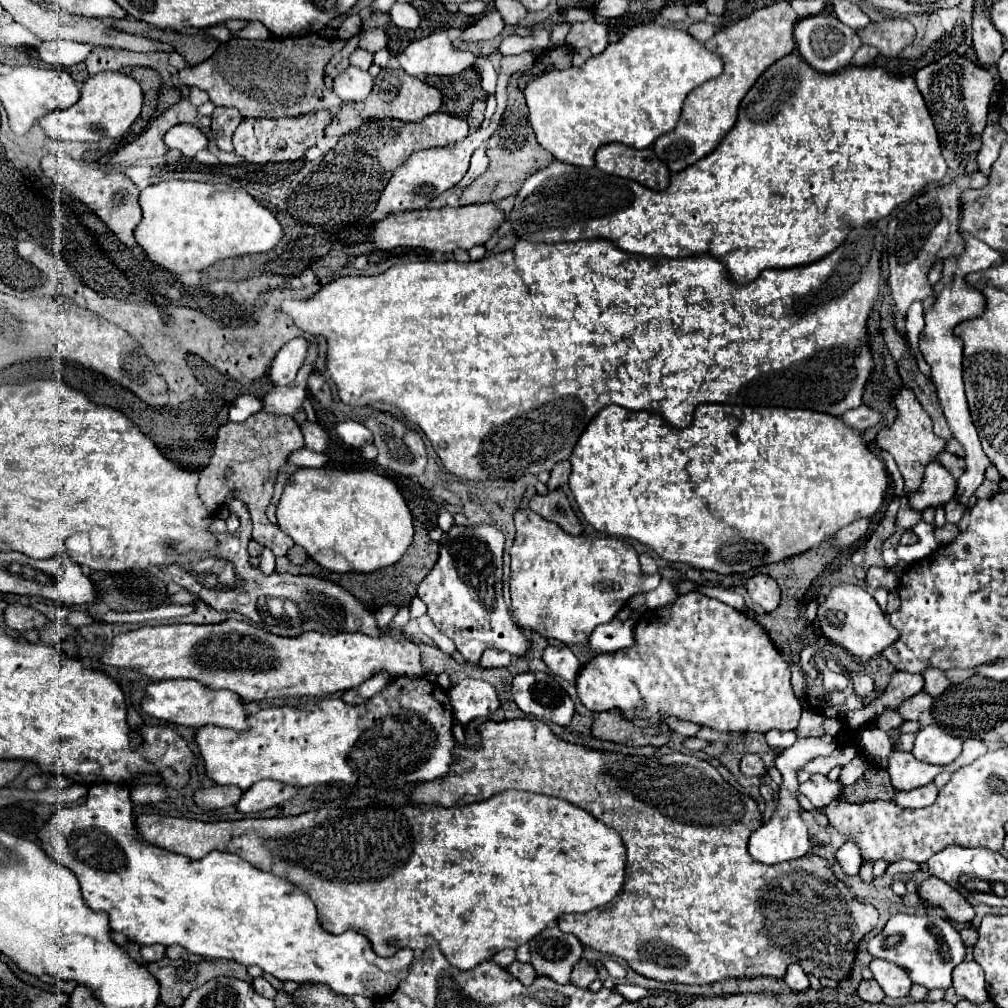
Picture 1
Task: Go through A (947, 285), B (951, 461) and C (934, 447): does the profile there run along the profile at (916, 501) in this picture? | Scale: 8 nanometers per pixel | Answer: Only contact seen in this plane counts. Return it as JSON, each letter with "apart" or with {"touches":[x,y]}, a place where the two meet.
{"A":{"touches":[956,488]},"B":{"touches":[947,469]},"C":{"touches":[922,478]}}

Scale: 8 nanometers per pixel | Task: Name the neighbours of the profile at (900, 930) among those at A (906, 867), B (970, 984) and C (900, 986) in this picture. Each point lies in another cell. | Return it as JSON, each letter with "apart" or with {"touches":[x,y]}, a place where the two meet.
{"A":"apart","B":{"touches":[952,972]},"C":{"touches":[899,966]}}

